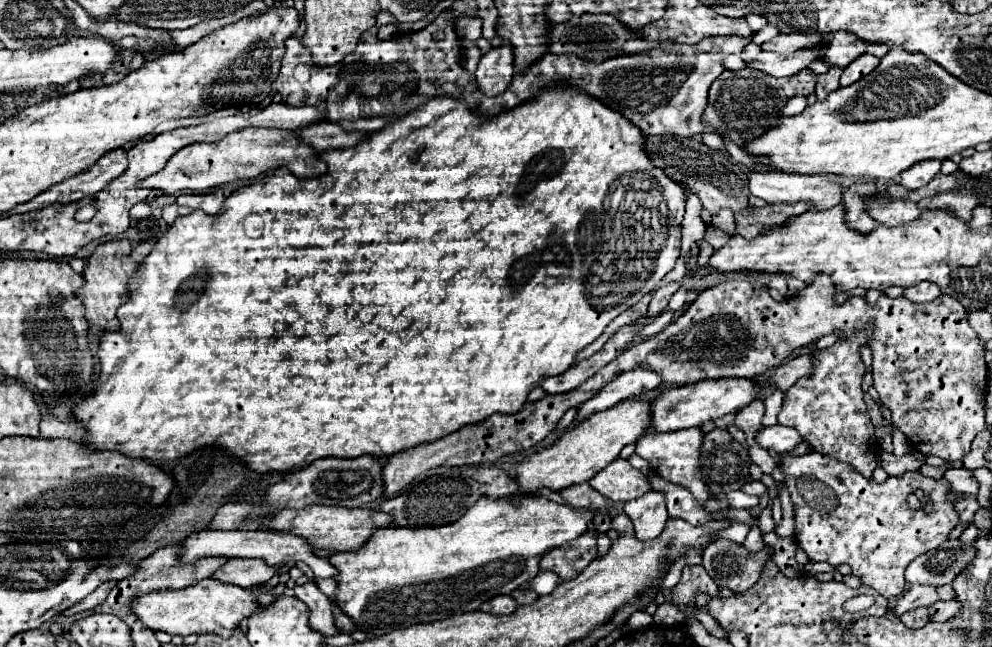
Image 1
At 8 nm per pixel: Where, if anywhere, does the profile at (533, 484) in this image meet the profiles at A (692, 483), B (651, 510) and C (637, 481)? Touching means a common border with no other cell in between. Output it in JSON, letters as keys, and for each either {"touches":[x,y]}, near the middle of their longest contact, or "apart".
{"A":{"touches":[641,435]},"B":"apart","C":{"touches":[601,469]}}

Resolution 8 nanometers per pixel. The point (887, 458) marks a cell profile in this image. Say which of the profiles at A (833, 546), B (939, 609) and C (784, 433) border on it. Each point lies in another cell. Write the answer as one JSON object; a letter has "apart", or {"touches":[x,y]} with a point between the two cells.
{"A":{"touches":[903,473]},"B":"apart","C":"apart"}

